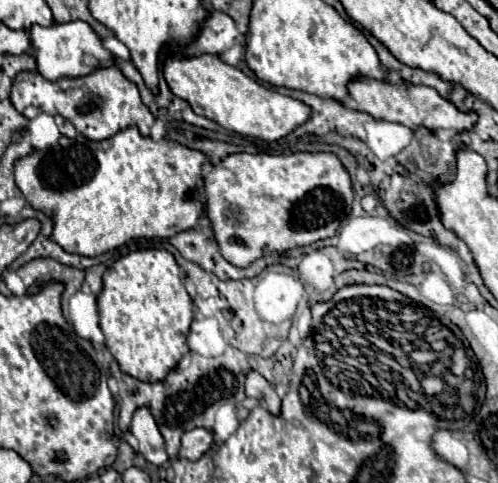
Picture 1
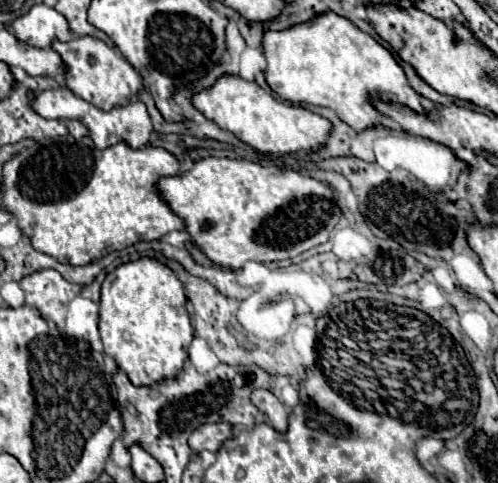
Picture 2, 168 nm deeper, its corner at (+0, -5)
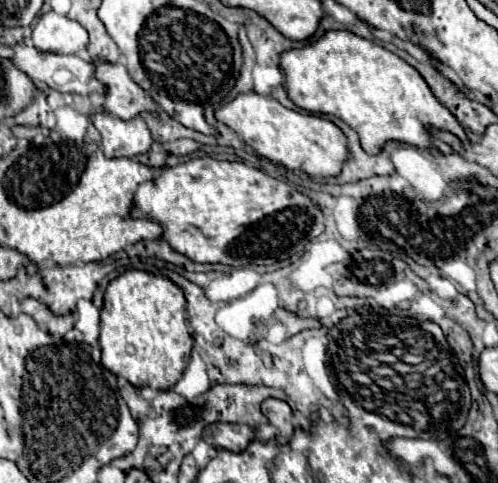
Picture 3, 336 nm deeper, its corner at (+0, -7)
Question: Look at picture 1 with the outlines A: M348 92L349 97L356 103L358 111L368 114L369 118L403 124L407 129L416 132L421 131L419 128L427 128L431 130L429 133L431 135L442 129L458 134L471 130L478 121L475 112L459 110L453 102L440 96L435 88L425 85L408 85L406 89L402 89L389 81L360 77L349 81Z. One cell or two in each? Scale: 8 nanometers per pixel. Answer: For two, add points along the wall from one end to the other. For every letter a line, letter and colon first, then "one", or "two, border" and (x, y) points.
A: one

